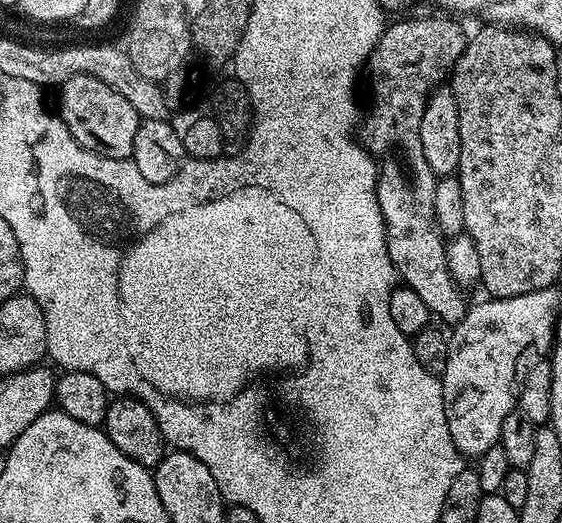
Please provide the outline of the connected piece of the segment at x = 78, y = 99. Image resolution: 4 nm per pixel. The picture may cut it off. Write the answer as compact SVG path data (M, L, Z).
M76 75L61 84L61 108L59 114L71 137L83 145L83 149L91 149L103 157L112 159L128 159L133 154L135 133L139 129L142 118L121 95L115 95L109 85L103 81L95 81L90 75Z

